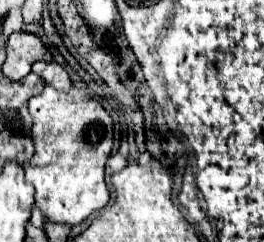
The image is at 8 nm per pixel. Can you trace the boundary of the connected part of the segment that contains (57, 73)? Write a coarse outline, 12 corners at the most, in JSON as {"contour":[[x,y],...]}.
{"contour":[[48,62],[42,78],[56,90],[72,86],[58,62]]}

